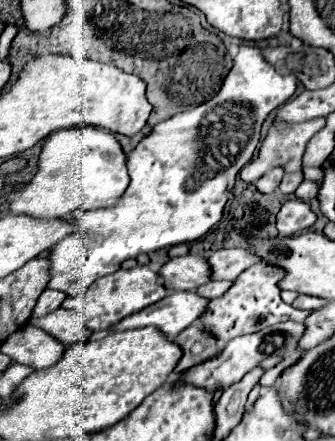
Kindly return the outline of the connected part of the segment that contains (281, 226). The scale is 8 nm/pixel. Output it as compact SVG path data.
M286 201L278 213L278 233L284 237L292 237L304 229L308 229L316 221L310 205L304 201Z

